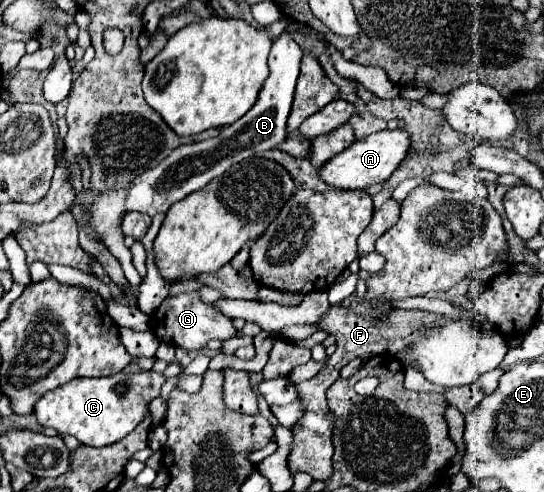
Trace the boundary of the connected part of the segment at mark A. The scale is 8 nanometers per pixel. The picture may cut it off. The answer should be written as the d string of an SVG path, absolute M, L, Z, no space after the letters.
M385 129L385 131L377 131L371 133L363 139L353 141L347 151L337 153L335 157L331 157L321 169L317 169L319 179L335 189L365 189L367 185L373 183L383 183L403 161L403 157L407 155L409 149L409 135L403 129Z

